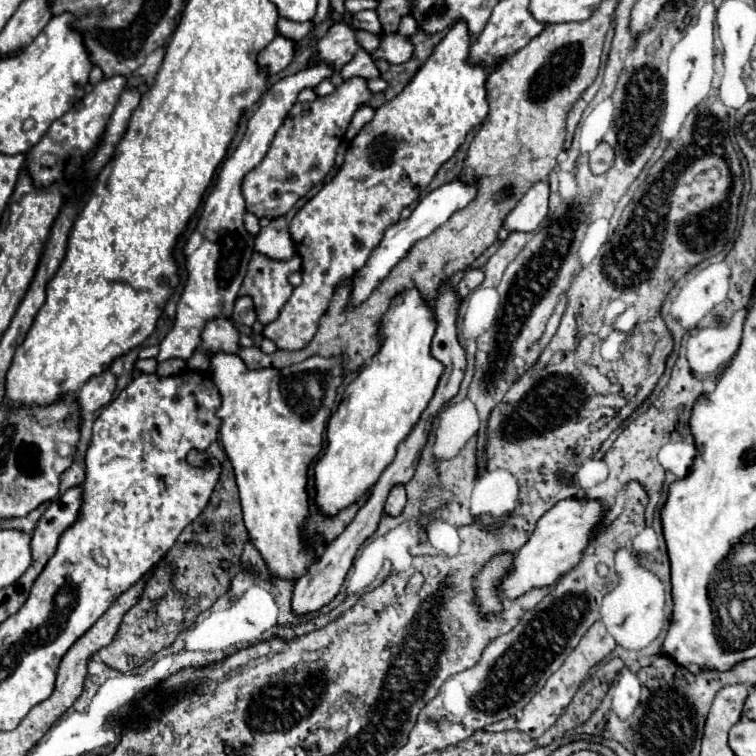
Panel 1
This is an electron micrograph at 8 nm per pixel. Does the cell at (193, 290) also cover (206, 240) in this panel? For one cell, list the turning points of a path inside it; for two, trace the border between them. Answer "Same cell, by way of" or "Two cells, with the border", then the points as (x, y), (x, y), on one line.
Same cell, by way of (198, 267)

